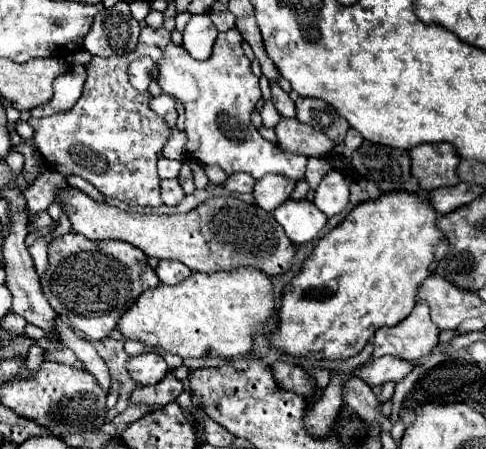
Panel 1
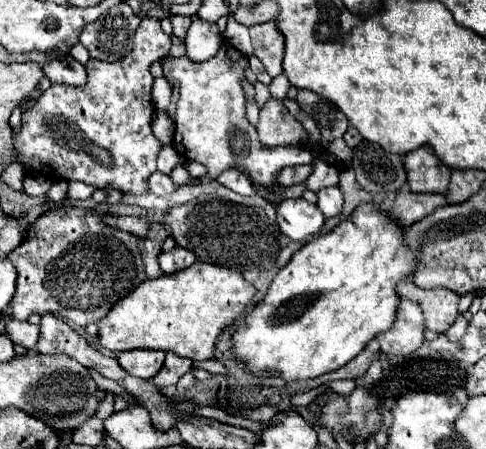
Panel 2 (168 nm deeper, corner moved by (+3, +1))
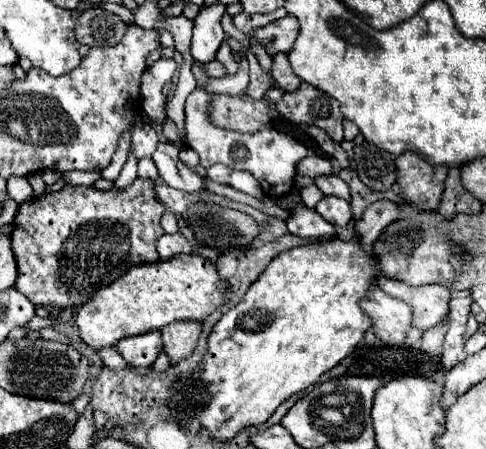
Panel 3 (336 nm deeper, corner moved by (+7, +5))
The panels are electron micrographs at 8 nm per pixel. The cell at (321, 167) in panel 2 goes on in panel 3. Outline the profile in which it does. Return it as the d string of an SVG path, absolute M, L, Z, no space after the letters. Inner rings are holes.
M331 174L331 176L319 176L319 178L315 178L315 184L317 184L319 190L323 190L323 192L329 194L329 196L339 196L339 198L345 198L347 202L351 200L349 186L347 186L337 174Z

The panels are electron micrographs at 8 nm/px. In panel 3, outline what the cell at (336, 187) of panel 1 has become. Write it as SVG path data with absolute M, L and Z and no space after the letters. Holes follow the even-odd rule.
M325 196L317 208L315 208L325 220L329 220L331 224L337 224L337 226L347 226L353 218L353 212L351 212L351 206L347 200L343 198L335 198L335 196Z

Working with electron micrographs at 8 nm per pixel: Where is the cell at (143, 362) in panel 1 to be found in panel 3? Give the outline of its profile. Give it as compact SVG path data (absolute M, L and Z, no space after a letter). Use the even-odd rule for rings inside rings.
M145 332L145 336L129 336L121 340L115 348L129 366L149 368L163 348L161 332Z

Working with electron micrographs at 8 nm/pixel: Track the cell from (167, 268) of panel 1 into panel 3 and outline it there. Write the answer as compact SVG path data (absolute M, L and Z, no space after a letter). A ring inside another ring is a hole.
M163 234L161 240L157 240L157 252L161 260L169 260L175 254L191 254L191 244L183 234Z

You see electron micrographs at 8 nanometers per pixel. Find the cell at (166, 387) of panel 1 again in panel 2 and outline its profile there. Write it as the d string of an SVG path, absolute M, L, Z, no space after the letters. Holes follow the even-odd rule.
M169 352L167 358L165 358L163 368L159 370L159 374L157 374L151 382L153 382L157 388L177 384L177 380L179 380L185 372L189 372L189 368L191 368L191 360L181 358L181 356L177 356L177 354L171 354L171 352Z

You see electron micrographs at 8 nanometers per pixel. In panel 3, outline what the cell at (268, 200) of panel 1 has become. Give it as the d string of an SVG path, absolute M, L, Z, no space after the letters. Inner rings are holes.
M311 154L311 156L307 156L305 160L299 162L299 176L317 178L317 176L329 176L329 174L333 174L331 158Z

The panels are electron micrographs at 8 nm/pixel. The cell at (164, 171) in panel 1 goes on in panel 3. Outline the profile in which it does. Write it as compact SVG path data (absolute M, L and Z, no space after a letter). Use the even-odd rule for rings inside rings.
M159 142L151 160L155 162L159 176L171 188L183 192L205 192L205 180L179 160L179 148L173 142Z

